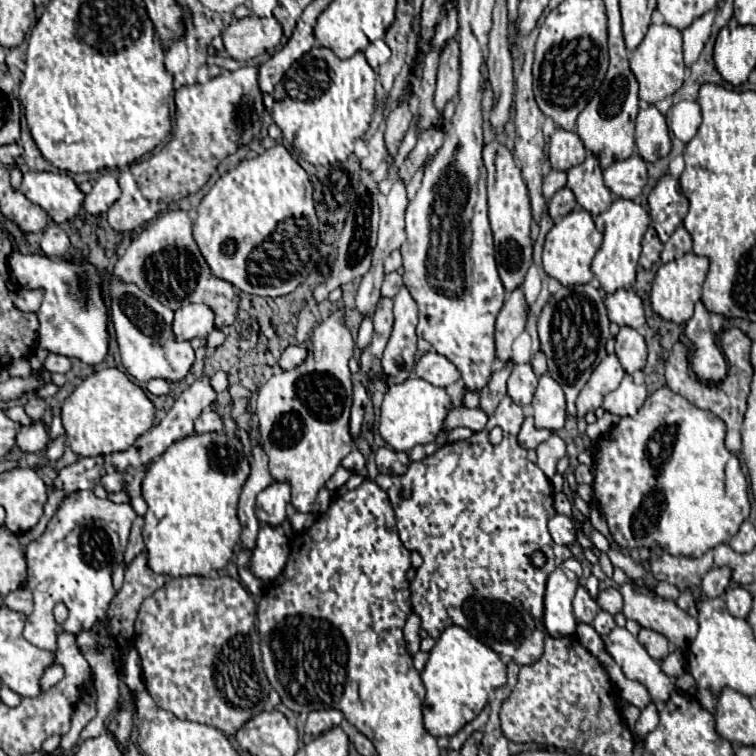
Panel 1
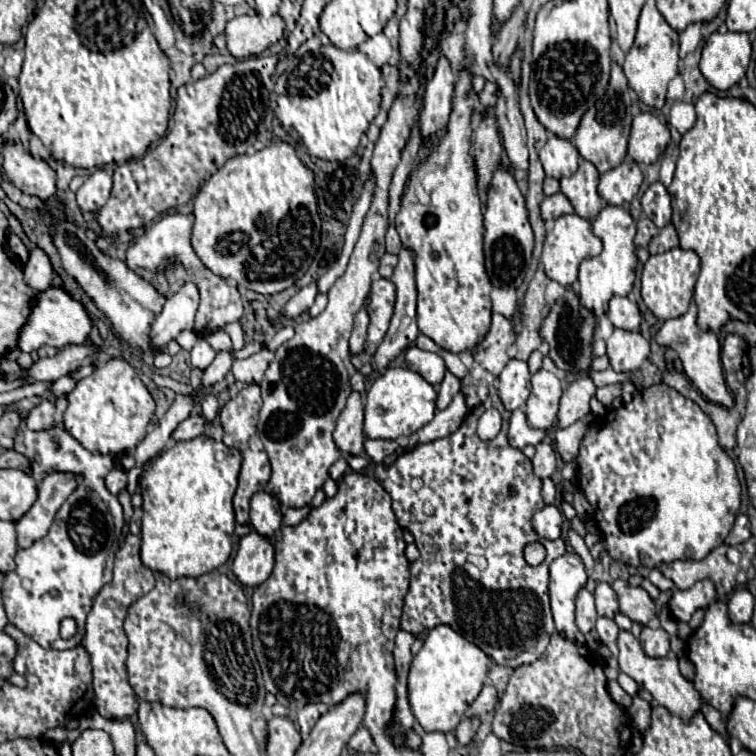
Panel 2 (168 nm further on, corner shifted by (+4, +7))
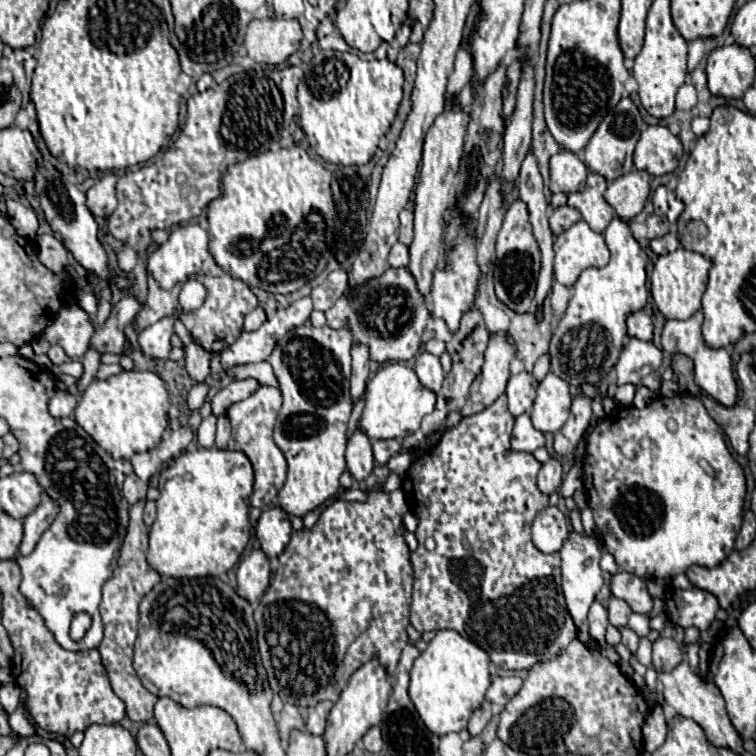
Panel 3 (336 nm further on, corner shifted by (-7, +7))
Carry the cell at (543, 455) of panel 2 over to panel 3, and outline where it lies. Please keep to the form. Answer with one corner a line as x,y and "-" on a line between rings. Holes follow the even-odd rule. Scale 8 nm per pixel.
558,459
546,461
538,473
538,489
544,495
550,495
558,491
560,483
562,483
562,465
558,463

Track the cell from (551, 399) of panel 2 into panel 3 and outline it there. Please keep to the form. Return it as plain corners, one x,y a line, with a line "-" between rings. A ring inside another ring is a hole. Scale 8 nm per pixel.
548,373
538,389
532,407
532,425
542,433
556,433
566,423
570,413
570,391
568,383
564,383
554,373

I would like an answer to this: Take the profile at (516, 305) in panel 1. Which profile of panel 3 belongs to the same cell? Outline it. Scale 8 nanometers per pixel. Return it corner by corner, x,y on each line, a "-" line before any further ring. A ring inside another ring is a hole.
502,333
490,339
480,377
474,379
470,387
470,397
464,409
460,411
462,417
480,413
484,407
490,407
504,393
506,381
510,377
508,365
514,359
514,353
516,353
514,345

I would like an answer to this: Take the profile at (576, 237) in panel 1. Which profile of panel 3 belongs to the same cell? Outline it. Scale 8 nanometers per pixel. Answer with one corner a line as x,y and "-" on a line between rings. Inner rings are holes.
580,219
576,225
572,225
568,231
560,233
554,239
554,253
556,253
554,279
558,283
566,285
566,287
574,285
584,269
588,269
588,267
604,267
608,263
608,259
610,259
610,251
608,251
606,243
604,243
604,237
600,233
592,231
584,219

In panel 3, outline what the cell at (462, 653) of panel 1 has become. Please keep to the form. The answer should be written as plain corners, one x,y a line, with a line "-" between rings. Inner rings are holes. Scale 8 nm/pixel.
438,631
428,647
414,661
410,671
410,699
424,721
424,725
438,737
466,729
466,723
476,707
484,701
490,687
488,655
472,641
464,639
456,631

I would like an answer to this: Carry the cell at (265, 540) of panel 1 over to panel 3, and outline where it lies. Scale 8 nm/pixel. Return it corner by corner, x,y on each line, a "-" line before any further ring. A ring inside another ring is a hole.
256,549
248,557
244,557
236,569
236,593
250,603
258,601
270,583
270,561
268,557

